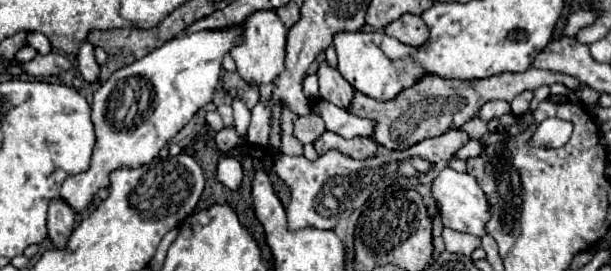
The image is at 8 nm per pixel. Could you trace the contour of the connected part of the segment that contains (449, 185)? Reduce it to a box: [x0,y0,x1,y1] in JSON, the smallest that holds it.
[431,167,491,237]

